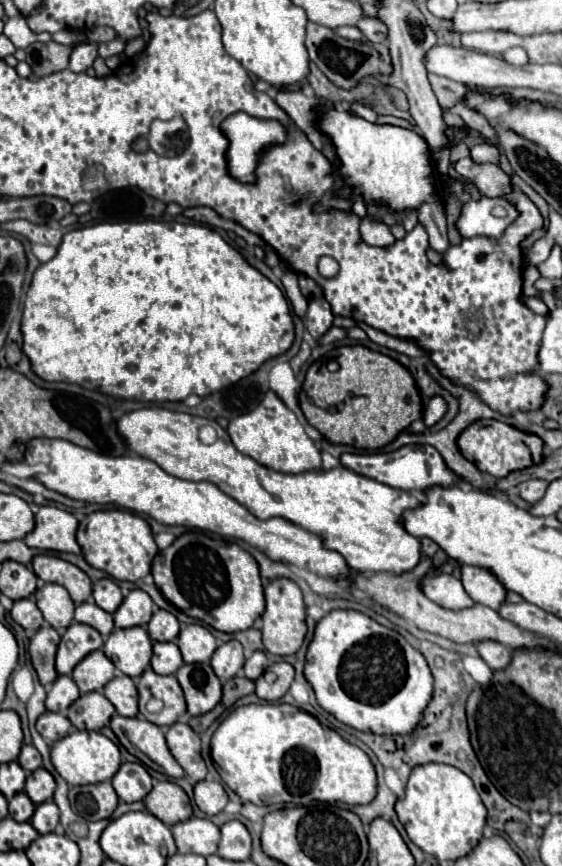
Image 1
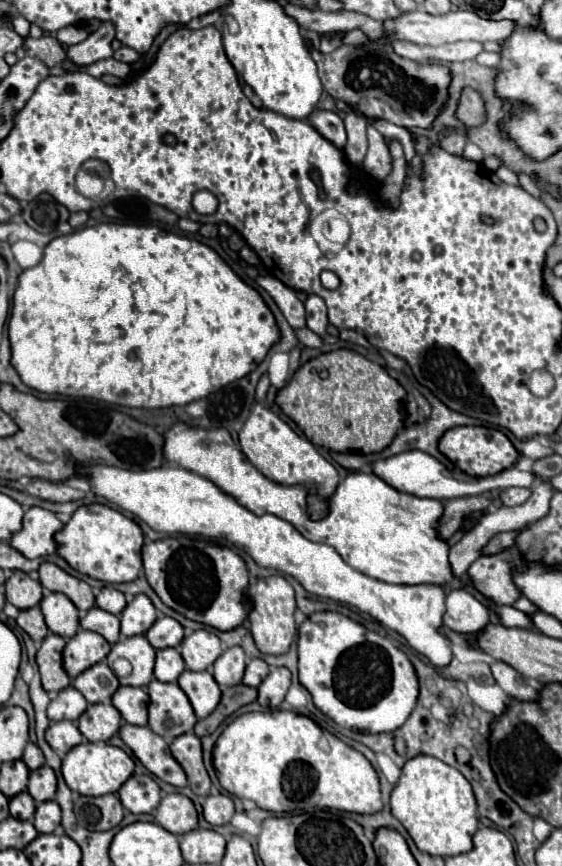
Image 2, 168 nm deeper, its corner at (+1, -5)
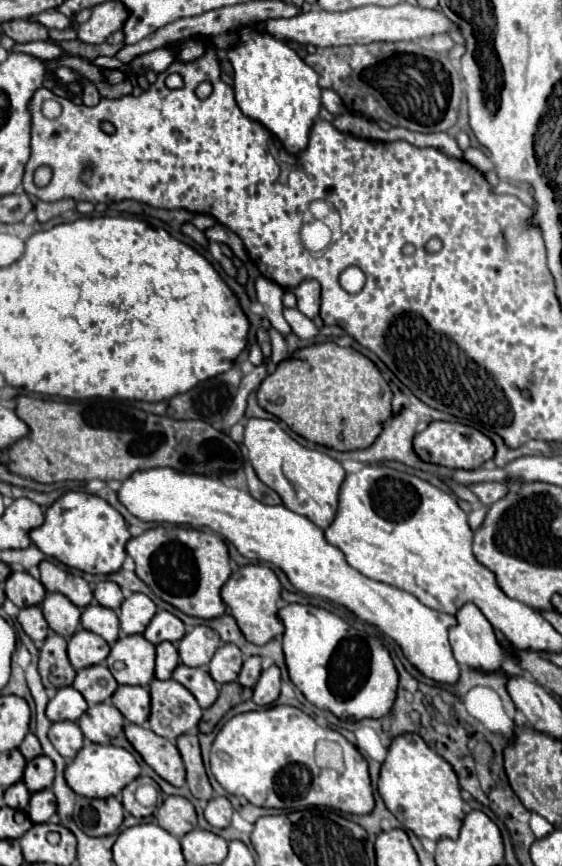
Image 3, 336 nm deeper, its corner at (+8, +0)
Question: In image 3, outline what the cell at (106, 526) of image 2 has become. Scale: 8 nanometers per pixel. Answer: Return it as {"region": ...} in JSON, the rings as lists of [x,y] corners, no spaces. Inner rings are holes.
{"region":[[[74,490],[50,504],[44,514],[44,524],[30,530],[28,536],[46,556],[90,574],[112,574],[120,570],[126,558],[124,546],[130,540],[130,532],[118,510],[114,510],[100,496]]]}

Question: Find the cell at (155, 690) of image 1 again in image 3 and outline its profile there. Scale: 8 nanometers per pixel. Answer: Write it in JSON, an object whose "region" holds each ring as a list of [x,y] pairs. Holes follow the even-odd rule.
{"region":[[[154,678],[150,684],[150,696],[152,712],[148,722],[158,736],[176,742],[182,734],[198,726],[202,718],[202,708],[192,692],[188,692],[188,688],[184,688],[176,680]],[[176,706],[182,708],[182,714],[174,714]]]}

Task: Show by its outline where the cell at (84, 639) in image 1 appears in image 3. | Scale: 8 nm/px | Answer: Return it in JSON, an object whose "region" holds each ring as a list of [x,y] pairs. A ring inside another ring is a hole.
{"region":[[[78,630],[68,642],[68,658],[76,670],[100,664],[108,658],[108,642],[94,632]]]}

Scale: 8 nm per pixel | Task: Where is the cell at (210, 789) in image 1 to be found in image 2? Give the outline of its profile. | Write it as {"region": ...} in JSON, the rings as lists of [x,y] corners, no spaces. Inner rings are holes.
{"region":[[[209,795],[203,805],[203,817],[211,825],[225,825],[235,813],[233,801],[227,795]]]}

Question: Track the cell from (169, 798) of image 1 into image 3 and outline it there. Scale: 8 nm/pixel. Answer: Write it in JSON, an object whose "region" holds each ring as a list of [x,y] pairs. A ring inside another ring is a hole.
{"region":[[[168,796],[156,810],[156,820],[166,832],[170,832],[176,838],[182,838],[198,824],[192,802],[182,796]]]}

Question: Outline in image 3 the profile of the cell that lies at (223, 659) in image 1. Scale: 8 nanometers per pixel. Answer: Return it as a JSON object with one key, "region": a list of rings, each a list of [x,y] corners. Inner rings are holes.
{"region":[[[222,644],[208,664],[208,672],[218,684],[234,682],[240,674],[240,668],[242,668],[242,652],[236,644]]]}

